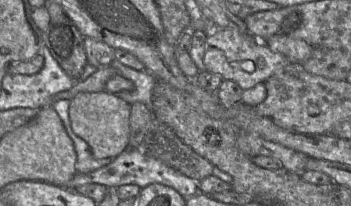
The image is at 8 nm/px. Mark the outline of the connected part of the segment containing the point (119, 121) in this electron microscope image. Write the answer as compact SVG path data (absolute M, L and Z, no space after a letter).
M105 91L79 93L71 99L69 106L69 119L73 132L86 141L97 159L114 159L128 148L130 114L130 104Z

